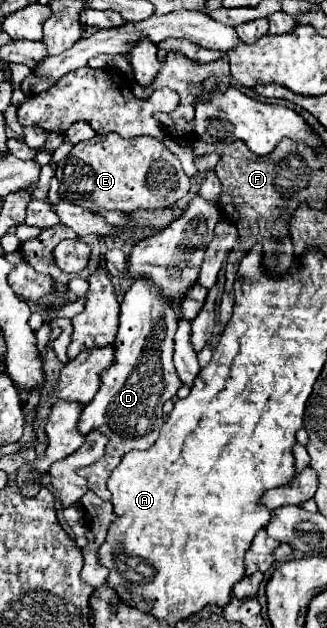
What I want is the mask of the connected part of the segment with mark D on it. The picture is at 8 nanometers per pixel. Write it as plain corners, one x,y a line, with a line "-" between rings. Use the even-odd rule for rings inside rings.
137,279
133,281
133,285
129,287
129,291
125,293
123,297
123,303
121,303
121,313
119,313
119,331
115,335
115,341
113,341
113,349
115,349
115,355
113,355
113,365
107,367
105,371
101,371
101,387
97,391
97,395
93,397
93,401
89,405
83,407
81,411
81,417
79,417
79,423
77,423
77,429
81,435
87,435
91,431
99,431
103,433
109,443
107,443
107,449
105,449
105,455
91,463
89,467
83,467
79,469
79,475
87,479
89,483
89,489
101,497
103,501
109,501
111,499
111,493
107,491
105,483
111,475
111,471
121,463
121,457
127,453
127,451
133,451
133,449
149,449
157,435
159,435
159,429
163,425
163,403
173,399
179,391
179,387
183,385
175,373
175,367
173,367
173,335
175,335
175,329
177,329
177,313
173,311
173,307
159,295
159,289
155,285
151,285
147,279

